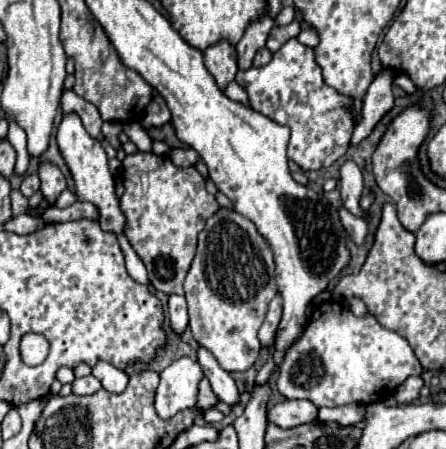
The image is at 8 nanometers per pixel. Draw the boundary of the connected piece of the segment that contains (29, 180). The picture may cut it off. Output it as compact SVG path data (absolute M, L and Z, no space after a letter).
M30 174L30 176L26 176L26 178L22 180L22 186L20 186L20 190L22 190L22 194L24 194L26 198L30 198L34 192L38 192L38 190L40 190L40 178L38 178L36 174Z

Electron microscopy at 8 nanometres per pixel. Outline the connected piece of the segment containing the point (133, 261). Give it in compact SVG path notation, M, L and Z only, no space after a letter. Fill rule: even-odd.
M118 234L118 242L120 242L122 252L124 252L124 256L126 256L126 268L128 268L128 274L130 274L136 282L140 282L140 284L148 284L146 268L144 268L140 256L134 252L134 248L130 246L130 242L126 240L126 236L124 236L124 234Z

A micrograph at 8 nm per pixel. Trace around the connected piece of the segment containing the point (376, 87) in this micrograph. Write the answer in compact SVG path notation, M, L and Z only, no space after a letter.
M382 70L378 76L374 76L374 80L364 96L362 120L354 128L350 146L360 144L374 130L374 126L382 120L382 116L394 108L394 96L390 90L392 80L394 80L394 74L390 70Z

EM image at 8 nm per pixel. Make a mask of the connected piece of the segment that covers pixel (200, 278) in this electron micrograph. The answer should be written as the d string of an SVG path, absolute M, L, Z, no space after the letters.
M220 208L214 216L208 218L204 230L198 234L198 250L184 280L184 292L188 300L190 330L198 346L210 350L226 372L246 372L252 368L260 354L258 328L266 318L270 300L278 294L278 286L274 278L272 252L246 216L228 208Z

